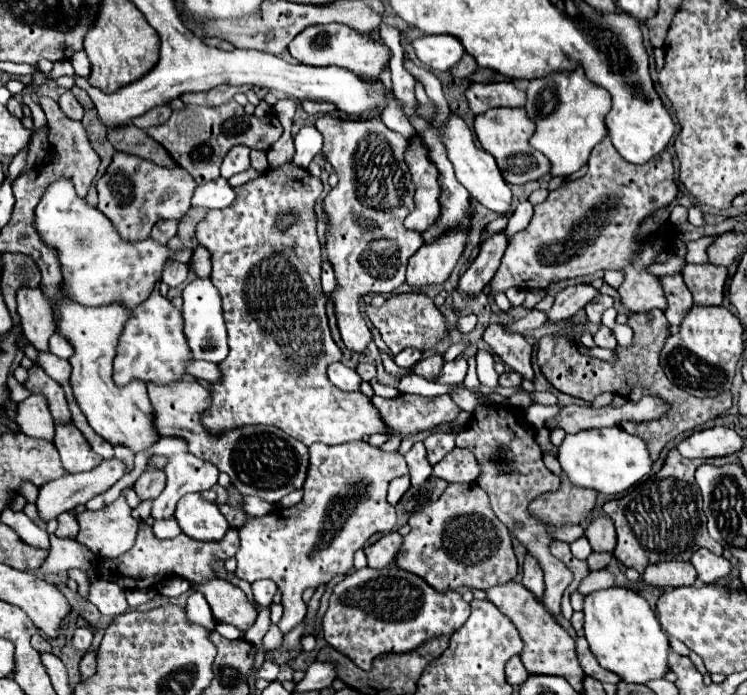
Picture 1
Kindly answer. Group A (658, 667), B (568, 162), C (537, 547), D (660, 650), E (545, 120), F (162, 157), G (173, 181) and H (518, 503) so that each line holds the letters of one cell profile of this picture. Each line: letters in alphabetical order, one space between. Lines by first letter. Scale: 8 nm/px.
A D
B E
C H
F
G

